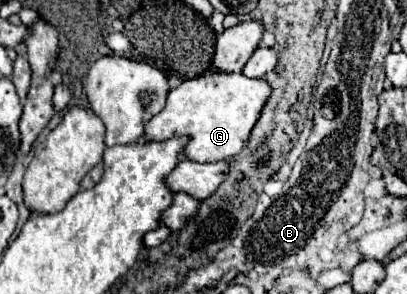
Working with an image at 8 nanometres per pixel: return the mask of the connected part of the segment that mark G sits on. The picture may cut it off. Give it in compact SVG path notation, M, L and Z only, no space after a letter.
M206 72L198 78L184 80L178 88L168 92L166 106L144 128L144 142L162 142L170 138L188 138L182 156L192 162L228 160L246 146L248 134L260 116L264 102L272 88L264 80L246 78L238 74Z

